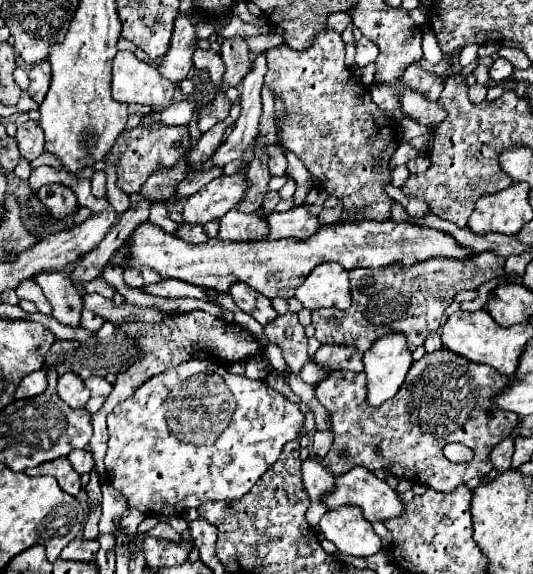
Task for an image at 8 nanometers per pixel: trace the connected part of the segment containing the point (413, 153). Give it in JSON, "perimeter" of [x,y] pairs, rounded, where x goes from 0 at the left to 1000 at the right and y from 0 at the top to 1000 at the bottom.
{"perimeter":[[[750,247],[749,256],[743,260],[737,274],[732,277],[732,291],[760,287],[764,280],[779,277],[786,265],[775,258],[765,247]]]}

